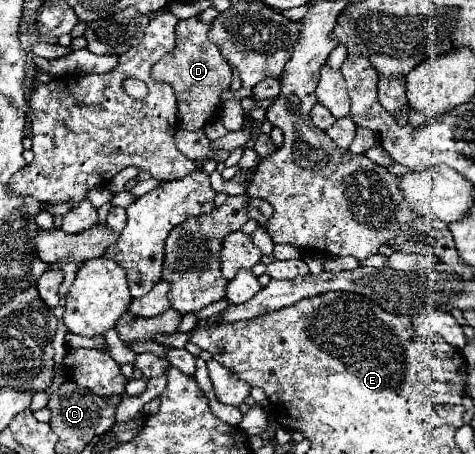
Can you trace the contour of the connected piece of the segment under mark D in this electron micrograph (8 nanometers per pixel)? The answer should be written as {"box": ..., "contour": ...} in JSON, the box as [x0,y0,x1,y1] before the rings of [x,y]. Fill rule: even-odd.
{"box":[152,16,232,130],"contour":[[[196,16],[178,20],[176,24],[176,46],[172,52],[164,54],[160,62],[152,66],[152,78],[158,82],[170,82],[178,98],[178,122],[184,130],[200,130],[206,122],[214,120],[222,102],[218,96],[222,88],[230,86],[232,70],[218,52],[218,48],[208,40],[208,24],[202,24]]]}

